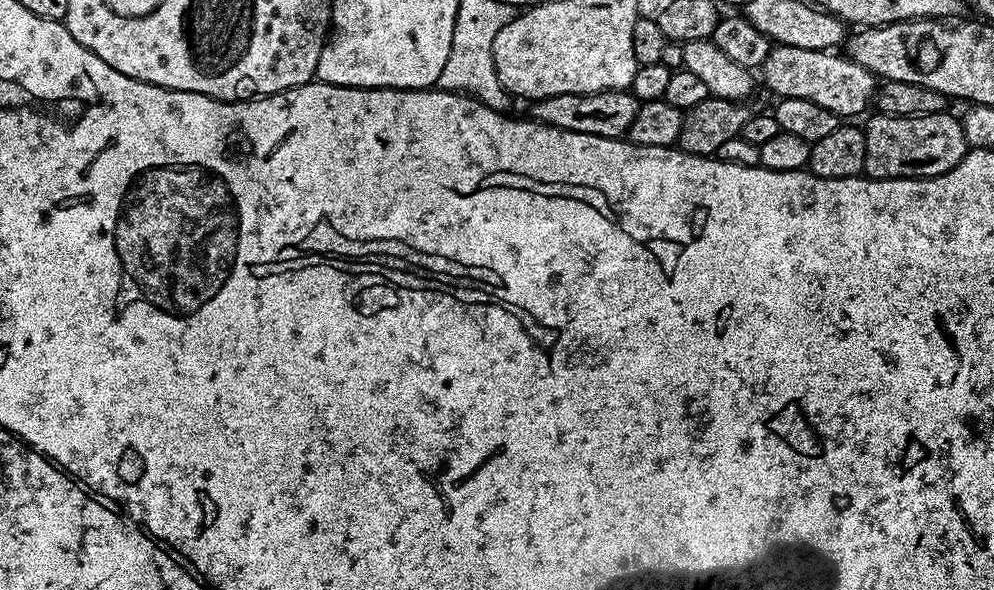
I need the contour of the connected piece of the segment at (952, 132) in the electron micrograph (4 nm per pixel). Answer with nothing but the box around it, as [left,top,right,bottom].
[863,110,970,180]

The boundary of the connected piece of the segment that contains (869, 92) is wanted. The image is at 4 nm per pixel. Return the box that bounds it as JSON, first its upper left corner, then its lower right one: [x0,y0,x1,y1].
[758,44,878,118]

